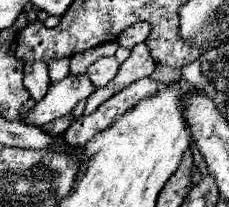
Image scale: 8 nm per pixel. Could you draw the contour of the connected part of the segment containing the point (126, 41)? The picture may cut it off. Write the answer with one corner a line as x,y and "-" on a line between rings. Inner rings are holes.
136,23
136,25
130,25
120,37
118,37
118,45
126,47
126,49
132,49
134,45
138,43
144,43
148,39
152,31
152,25
150,23

